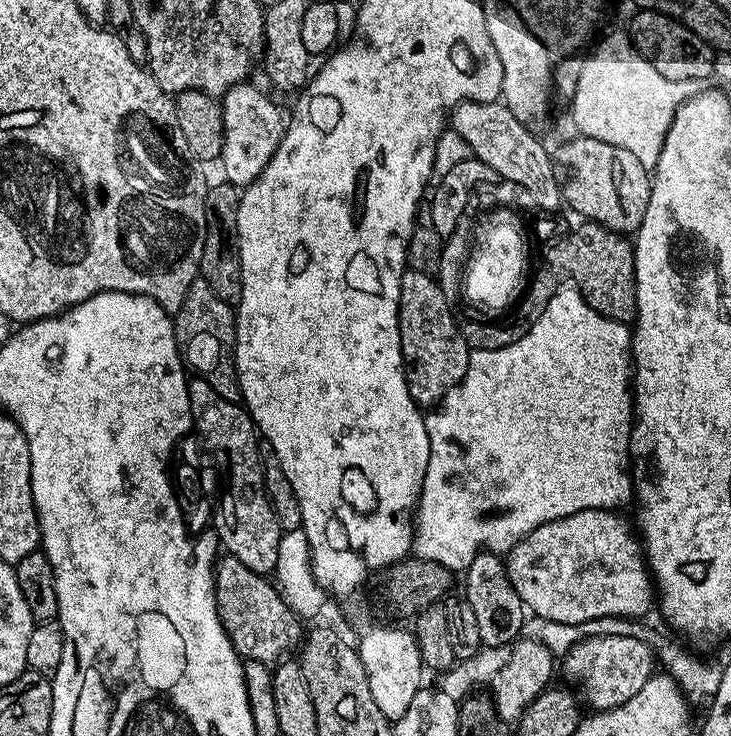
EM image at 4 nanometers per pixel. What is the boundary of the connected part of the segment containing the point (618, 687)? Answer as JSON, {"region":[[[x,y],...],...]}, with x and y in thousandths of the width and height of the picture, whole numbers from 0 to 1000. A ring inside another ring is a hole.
{"region":[[[856,864],[802,865],[770,890],[769,901],[772,918],[778,924],[773,925],[792,942],[798,955],[815,967],[834,967],[862,954],[895,917],[895,886],[874,867]]]}

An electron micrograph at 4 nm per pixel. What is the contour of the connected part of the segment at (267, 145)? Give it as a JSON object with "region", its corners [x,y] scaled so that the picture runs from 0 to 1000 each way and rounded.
{"region":[[[345,113],[323,114],[304,132],[301,148],[306,162],[306,192],[298,213],[306,221],[311,249],[338,253],[350,246],[358,231],[369,220],[375,204],[380,204],[383,189],[389,185],[390,159],[383,159],[378,141],[368,126],[349,121]]]}

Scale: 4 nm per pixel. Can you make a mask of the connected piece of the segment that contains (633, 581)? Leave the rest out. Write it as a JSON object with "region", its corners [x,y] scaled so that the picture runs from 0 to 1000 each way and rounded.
{"region":[[[814,690],[813,693],[791,693],[791,698],[780,698],[774,704],[763,704],[736,715],[725,726],[720,726],[709,738],[692,751],[692,765],[695,769],[695,784],[698,791],[703,791],[703,802],[709,802],[709,813],[714,813],[718,827],[729,838],[739,838],[744,842],[761,846],[788,848],[804,845],[813,840],[834,840],[848,837],[852,842],[876,842],[885,838],[885,832],[895,826],[895,789],[886,769],[886,762],[881,754],[877,735],[867,721],[867,712],[847,694],[834,690]]]}

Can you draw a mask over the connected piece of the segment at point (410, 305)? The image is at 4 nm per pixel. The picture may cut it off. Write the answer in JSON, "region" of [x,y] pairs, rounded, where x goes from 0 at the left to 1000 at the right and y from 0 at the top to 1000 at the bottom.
{"region":[[[553,368],[547,379],[547,474],[561,541],[576,552],[601,550],[637,508],[643,474],[632,459],[627,435],[618,431],[618,418],[596,375]]]}

